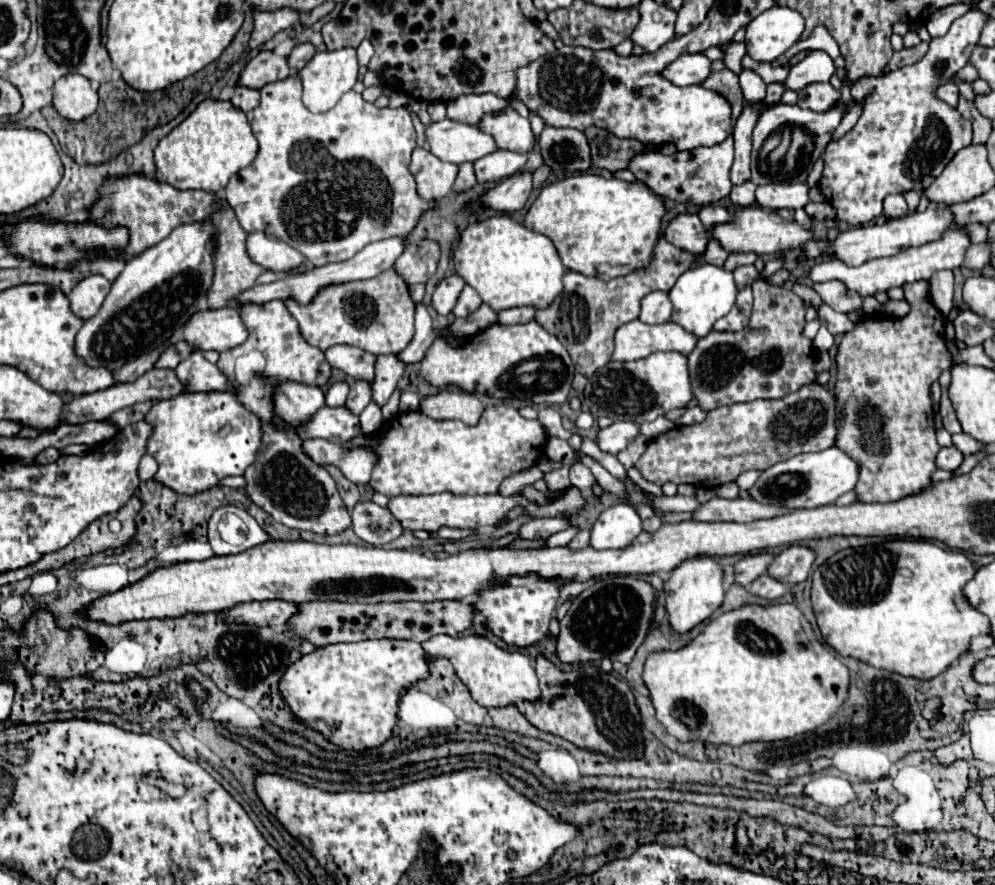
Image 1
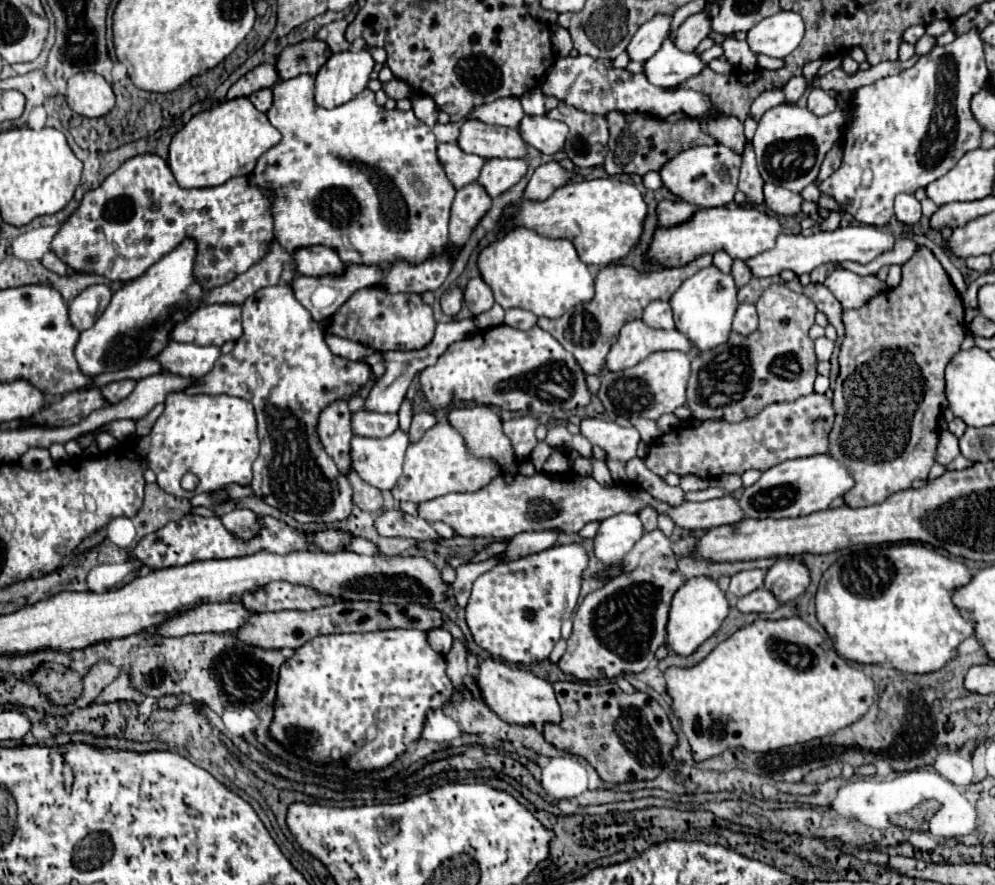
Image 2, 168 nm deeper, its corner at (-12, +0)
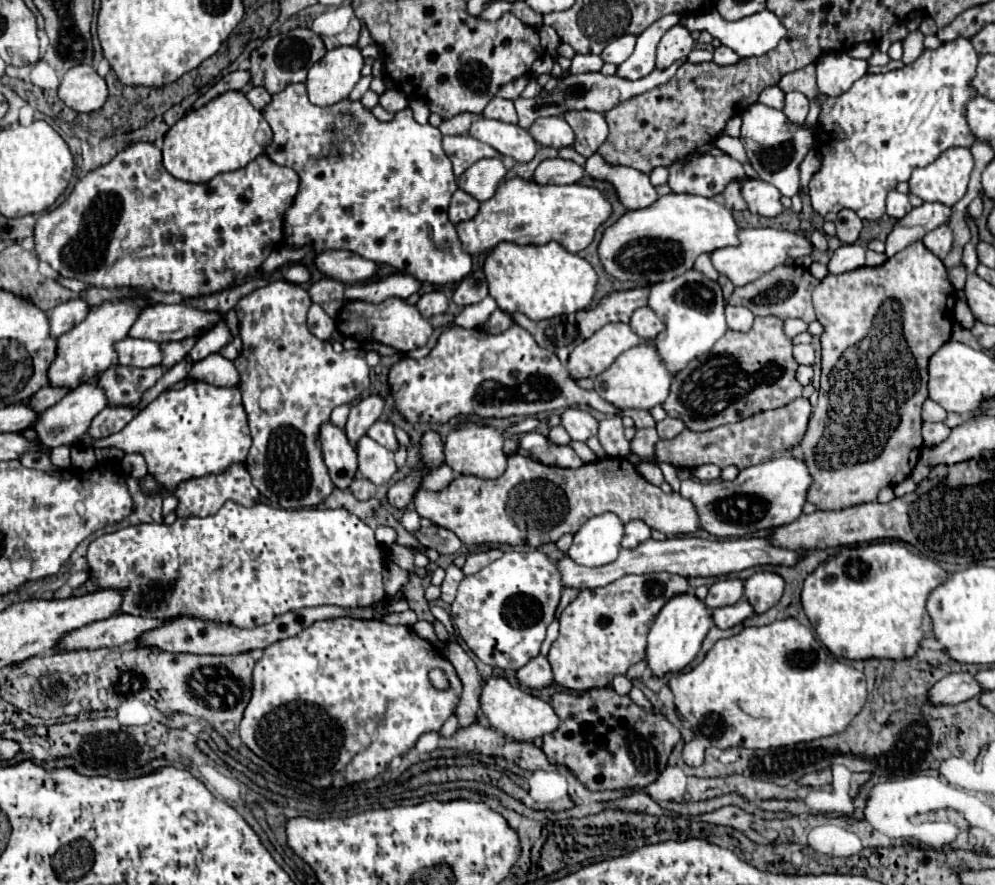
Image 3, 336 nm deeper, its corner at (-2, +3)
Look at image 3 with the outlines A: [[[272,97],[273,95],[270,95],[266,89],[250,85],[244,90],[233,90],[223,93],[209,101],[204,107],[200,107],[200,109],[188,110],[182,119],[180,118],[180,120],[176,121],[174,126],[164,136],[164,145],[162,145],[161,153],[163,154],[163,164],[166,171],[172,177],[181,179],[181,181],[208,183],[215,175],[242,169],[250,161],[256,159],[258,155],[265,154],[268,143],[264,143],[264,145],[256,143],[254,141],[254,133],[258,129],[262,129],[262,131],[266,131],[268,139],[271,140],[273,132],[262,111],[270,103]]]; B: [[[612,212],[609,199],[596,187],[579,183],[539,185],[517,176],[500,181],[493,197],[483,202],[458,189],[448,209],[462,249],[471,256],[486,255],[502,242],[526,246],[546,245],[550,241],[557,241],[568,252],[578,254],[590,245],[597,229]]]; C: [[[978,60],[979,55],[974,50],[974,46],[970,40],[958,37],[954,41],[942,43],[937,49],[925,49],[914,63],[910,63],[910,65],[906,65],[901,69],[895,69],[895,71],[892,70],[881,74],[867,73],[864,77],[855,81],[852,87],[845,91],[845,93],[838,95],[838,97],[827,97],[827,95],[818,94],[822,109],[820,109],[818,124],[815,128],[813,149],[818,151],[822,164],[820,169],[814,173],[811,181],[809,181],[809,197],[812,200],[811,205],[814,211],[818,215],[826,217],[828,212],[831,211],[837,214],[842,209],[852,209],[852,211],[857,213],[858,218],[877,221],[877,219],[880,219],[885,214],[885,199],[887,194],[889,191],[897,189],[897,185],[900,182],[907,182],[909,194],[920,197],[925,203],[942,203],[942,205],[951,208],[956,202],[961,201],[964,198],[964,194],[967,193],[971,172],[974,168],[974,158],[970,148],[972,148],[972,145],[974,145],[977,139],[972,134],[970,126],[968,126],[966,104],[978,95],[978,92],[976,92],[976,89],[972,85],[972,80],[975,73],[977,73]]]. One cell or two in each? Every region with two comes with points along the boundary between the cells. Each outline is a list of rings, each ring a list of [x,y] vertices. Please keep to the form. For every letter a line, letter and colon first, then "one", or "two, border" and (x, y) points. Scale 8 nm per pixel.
A: two, border (244, 90), (247, 100), (261, 111)
B: two, border (480, 202), (473, 217), (467, 220), (460, 220), (455, 224)
C: two, border (969, 148), (947, 148), (932, 162), (918, 166), (910, 174), (907, 182)

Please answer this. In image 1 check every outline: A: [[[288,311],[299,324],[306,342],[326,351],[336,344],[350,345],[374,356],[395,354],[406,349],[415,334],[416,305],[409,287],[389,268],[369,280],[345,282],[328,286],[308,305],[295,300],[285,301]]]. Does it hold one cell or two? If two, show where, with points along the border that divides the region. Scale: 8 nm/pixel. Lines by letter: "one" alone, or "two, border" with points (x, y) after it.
A: one

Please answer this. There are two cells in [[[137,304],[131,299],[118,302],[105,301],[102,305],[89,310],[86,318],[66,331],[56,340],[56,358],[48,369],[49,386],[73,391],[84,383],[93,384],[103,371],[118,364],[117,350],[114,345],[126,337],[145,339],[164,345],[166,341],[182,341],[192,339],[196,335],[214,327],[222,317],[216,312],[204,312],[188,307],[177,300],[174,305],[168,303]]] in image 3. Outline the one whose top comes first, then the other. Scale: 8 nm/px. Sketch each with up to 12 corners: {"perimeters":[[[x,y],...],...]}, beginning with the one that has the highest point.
{"perimeters":[[[105,301],[57,338],[49,386],[73,391],[118,364],[143,305]],[[177,300],[144,303],[129,337],[182,341],[222,318]]]}

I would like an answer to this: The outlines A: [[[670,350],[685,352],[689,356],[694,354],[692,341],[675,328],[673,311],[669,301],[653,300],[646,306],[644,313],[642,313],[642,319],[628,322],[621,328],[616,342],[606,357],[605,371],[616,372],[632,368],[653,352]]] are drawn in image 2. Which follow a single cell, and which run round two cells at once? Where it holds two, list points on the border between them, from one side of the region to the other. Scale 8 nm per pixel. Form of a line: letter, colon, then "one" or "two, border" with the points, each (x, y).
A: two, border (640, 319), (650, 327), (674, 328)

